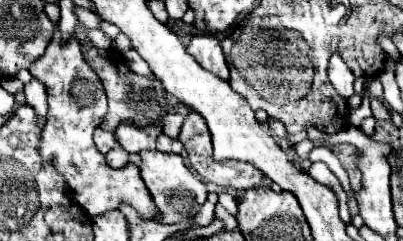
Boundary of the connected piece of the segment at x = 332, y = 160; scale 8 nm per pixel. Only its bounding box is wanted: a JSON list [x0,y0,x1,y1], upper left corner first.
[308,147,355,197]

